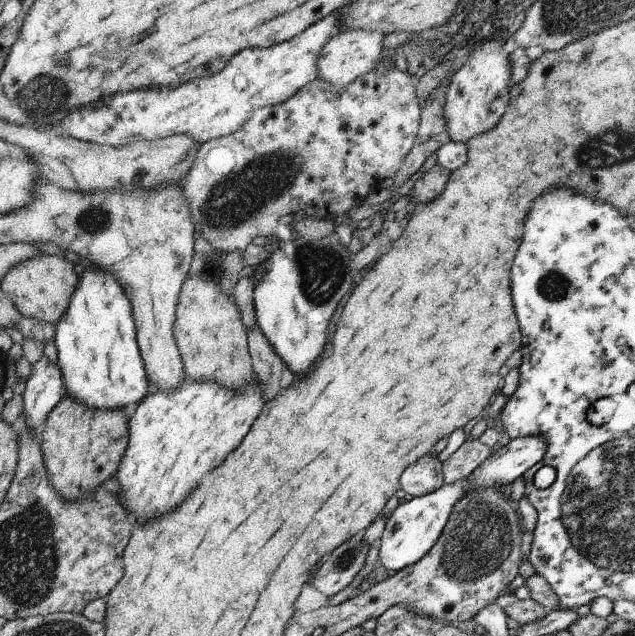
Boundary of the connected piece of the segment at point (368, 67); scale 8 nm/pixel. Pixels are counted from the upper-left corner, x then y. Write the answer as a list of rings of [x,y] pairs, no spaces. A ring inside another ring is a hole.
[[[347,29],[340,31],[325,43],[325,47],[319,53],[317,69],[319,78],[333,83],[339,88],[347,87],[361,75],[365,75],[375,69],[375,65],[381,61],[383,50],[383,37],[385,33],[378,30]]]

